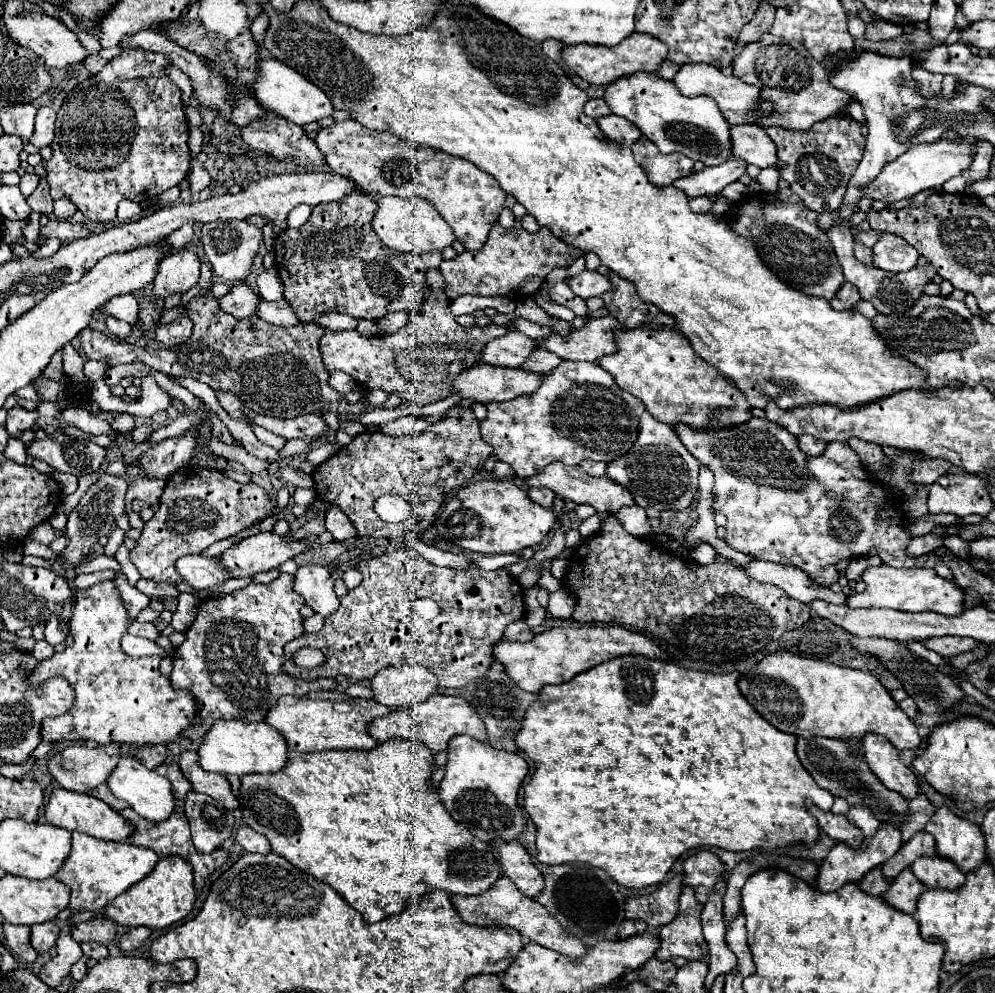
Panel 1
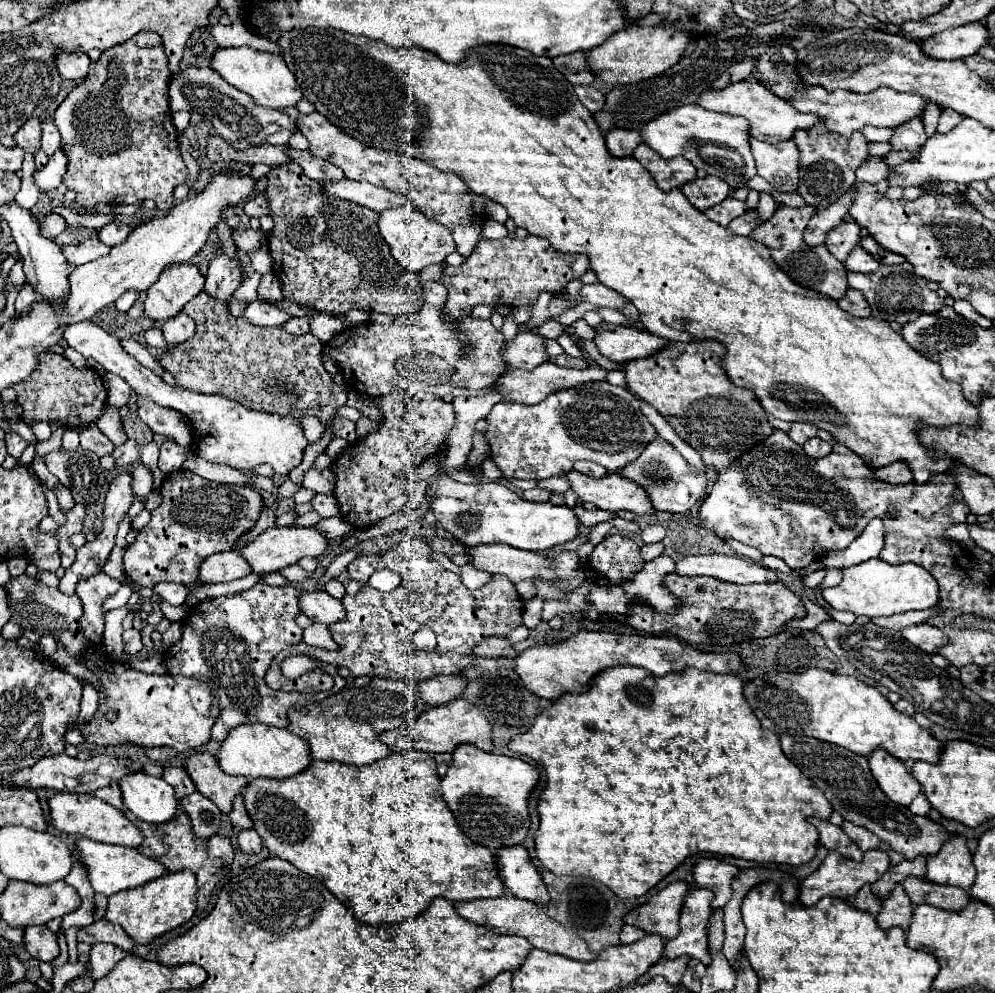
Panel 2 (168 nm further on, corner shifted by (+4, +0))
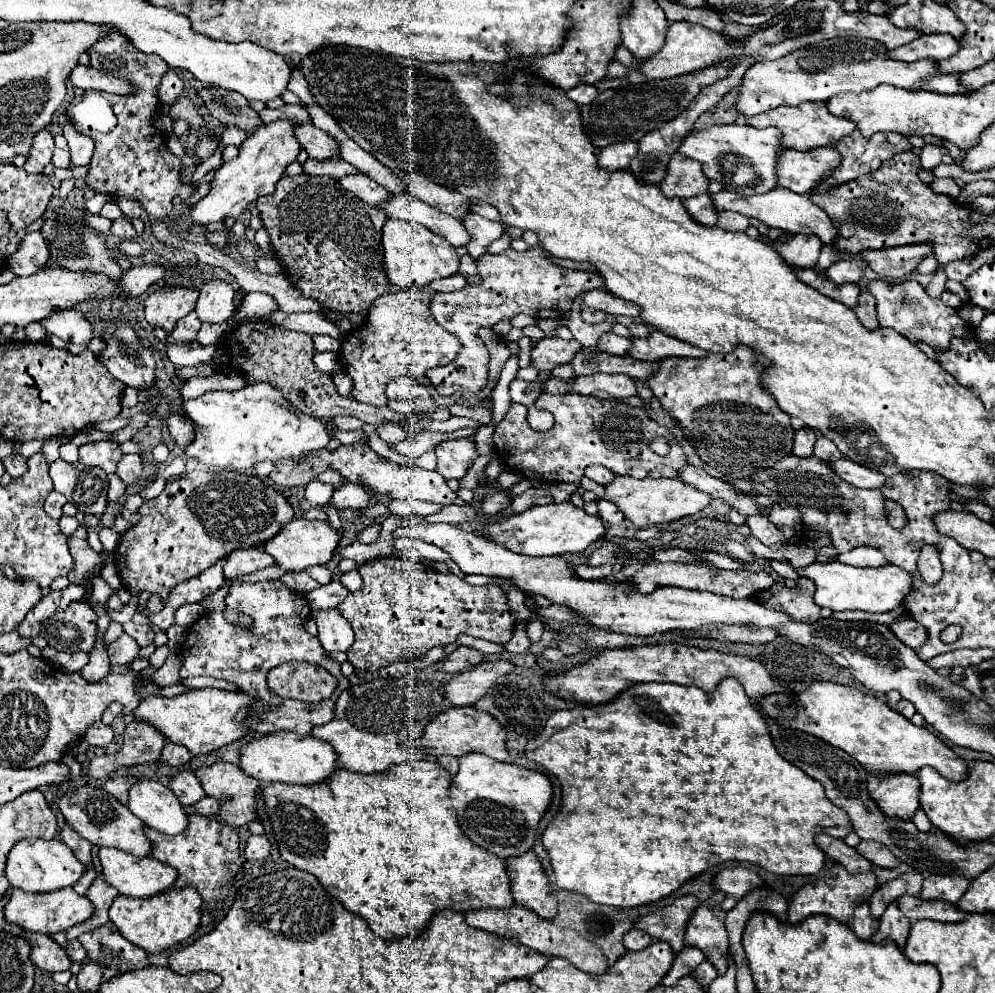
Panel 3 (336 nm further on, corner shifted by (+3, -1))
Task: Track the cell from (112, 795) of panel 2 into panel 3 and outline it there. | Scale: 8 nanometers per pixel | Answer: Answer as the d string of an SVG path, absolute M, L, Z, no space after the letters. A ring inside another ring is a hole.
M116 776L116 778L108 778L102 788L108 790L114 798L118 798L122 804L126 804L128 802L128 792L136 782L138 782L136 776Z

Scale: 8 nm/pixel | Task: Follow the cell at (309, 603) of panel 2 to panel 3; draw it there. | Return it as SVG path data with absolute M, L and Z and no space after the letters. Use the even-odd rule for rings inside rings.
M338 610L314 614L314 620L318 624L318 640L326 652L346 652L354 644L352 626Z

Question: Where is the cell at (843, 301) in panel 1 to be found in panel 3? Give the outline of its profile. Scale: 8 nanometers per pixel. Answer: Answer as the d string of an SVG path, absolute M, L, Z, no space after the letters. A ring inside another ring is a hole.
M862 292L860 294L860 300L858 300L858 306L854 308L858 320L862 322L862 326L866 330L874 330L878 328L878 320L876 320L876 302L874 302L874 296L870 292Z

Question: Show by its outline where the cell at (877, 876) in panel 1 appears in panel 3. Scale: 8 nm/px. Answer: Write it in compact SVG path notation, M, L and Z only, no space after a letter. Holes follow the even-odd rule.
M866 902L862 906L858 906L858 910L854 912L850 928L860 940L868 940L878 930L878 920L870 916L870 908Z

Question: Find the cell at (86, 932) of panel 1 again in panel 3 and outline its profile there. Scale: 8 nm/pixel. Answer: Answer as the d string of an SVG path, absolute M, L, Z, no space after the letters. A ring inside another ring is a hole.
M112 922L98 926L78 938L88 952L88 958L104 968L114 968L118 974L150 966L148 954L128 942Z

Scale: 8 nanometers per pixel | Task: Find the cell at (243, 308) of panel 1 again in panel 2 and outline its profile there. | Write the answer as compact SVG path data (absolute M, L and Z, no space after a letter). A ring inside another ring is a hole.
M263 301L247 303L243 317L253 325L265 325L265 327L277 327L277 325L285 323L287 319L291 319L291 315L287 315L287 313L279 311L277 307L263 303Z

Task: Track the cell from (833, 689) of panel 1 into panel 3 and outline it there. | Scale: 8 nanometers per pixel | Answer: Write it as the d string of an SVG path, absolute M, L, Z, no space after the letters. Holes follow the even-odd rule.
M814 682L802 694L766 696L762 698L760 708L764 716L776 724L810 732L816 738L848 752L872 774L916 774L922 766L936 768L950 782L960 782L968 774L968 764L928 728L914 726L888 704L864 694L858 688L832 682Z

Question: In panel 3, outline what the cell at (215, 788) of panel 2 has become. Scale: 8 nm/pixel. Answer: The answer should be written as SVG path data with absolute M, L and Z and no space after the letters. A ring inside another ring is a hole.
M216 762L212 766L196 770L196 778L202 782L208 796L224 800L222 810L218 814L230 826L240 828L258 818L258 782L244 774L236 764Z

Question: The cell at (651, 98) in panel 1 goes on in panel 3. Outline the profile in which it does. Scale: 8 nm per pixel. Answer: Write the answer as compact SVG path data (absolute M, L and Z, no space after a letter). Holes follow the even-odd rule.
M712 126L710 130L690 132L680 146L680 154L702 162L704 174L722 184L722 188L740 192L744 196L766 194L778 186L776 158L784 152L782 132L778 128L752 128L752 126Z

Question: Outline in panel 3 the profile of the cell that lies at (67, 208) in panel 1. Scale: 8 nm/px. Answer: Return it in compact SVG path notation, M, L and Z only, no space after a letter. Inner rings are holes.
M40 232L28 234L20 248L6 258L6 266L16 274L16 276L32 276L38 272L50 258L46 240L42 238Z

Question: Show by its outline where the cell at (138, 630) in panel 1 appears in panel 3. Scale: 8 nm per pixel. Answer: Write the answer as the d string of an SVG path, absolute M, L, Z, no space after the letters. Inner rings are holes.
M122 634L116 642L112 642L108 646L108 656L110 656L110 664L116 666L116 664L128 664L136 658L140 646L136 644L134 638L130 638L128 634Z

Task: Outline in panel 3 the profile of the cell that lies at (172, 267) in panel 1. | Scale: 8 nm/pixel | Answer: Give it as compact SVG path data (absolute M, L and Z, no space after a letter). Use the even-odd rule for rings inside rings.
M158 288L146 298L146 322L172 332L176 322L190 314L196 306L198 290L190 288Z

